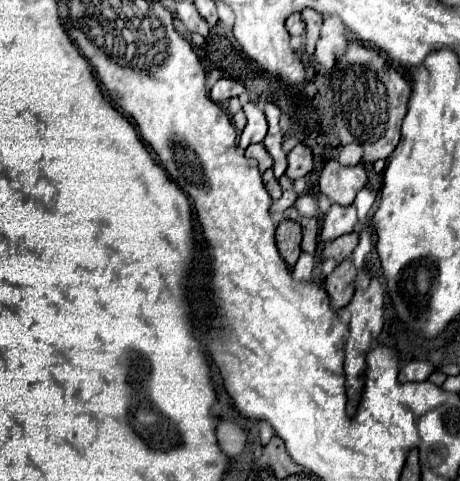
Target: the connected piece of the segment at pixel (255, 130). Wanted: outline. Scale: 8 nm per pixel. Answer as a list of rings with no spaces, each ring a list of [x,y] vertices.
[[[246,102],[244,104],[244,112],[246,112],[246,118],[248,118],[248,124],[246,128],[242,130],[240,134],[240,142],[238,146],[242,150],[246,150],[250,144],[254,142],[262,142],[266,132],[268,132],[268,122],[266,122],[266,116],[262,112],[262,108],[256,104],[256,102]]]

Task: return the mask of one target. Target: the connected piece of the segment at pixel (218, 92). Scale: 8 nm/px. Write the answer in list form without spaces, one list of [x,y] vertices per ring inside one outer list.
[[[220,78],[210,90],[210,98],[214,102],[224,102],[224,100],[230,100],[230,98],[242,96],[242,94],[244,94],[244,86],[232,78]]]

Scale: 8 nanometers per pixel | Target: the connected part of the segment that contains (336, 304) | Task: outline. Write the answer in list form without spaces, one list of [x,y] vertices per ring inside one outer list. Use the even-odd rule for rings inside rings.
[[[344,260],[344,262],[340,262],[340,264],[334,268],[334,272],[332,272],[330,276],[324,278],[322,286],[324,286],[324,290],[328,292],[328,296],[330,296],[330,306],[332,306],[334,310],[344,308],[344,306],[352,300],[356,274],[358,274],[356,266],[354,266],[352,262],[348,262],[348,260]]]

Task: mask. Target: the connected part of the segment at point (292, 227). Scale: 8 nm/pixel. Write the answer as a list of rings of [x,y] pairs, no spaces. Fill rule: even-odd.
[[[282,220],[276,228],[276,246],[280,256],[284,258],[288,268],[294,268],[298,256],[300,256],[300,240],[302,240],[302,228],[296,222]]]

